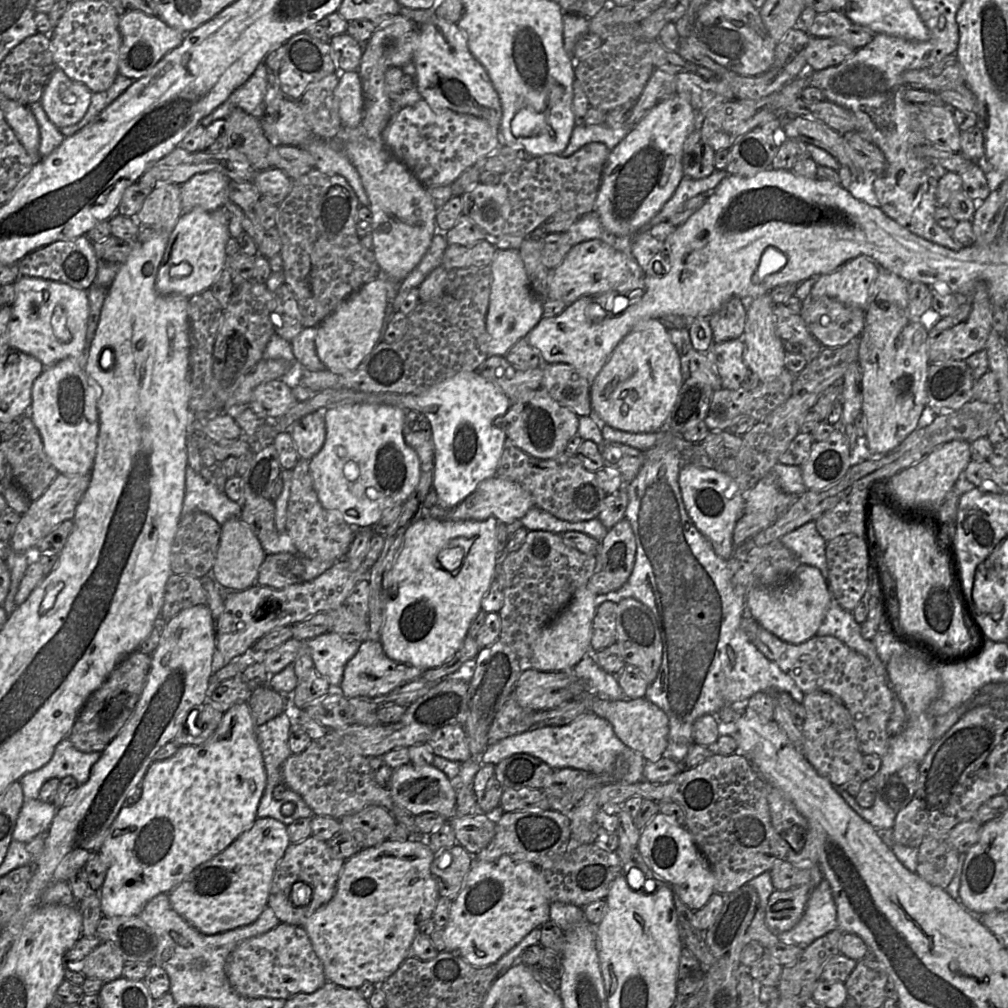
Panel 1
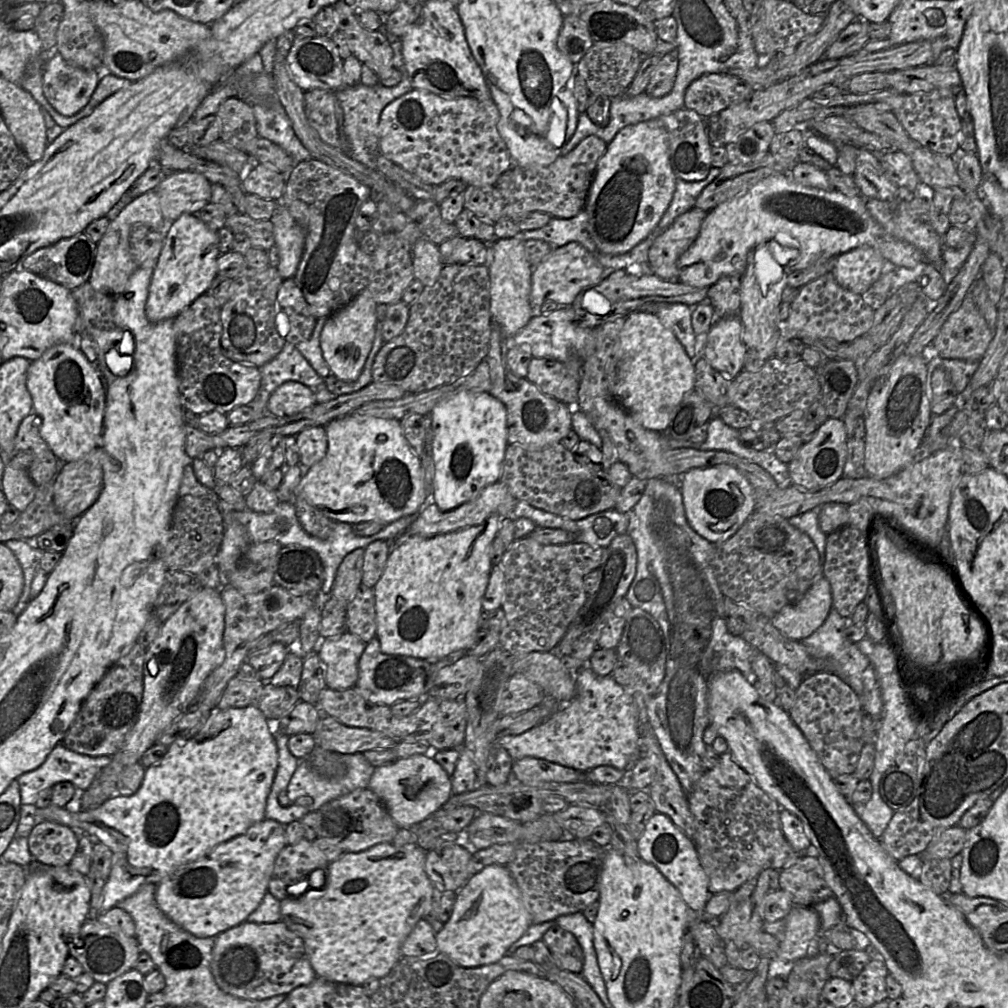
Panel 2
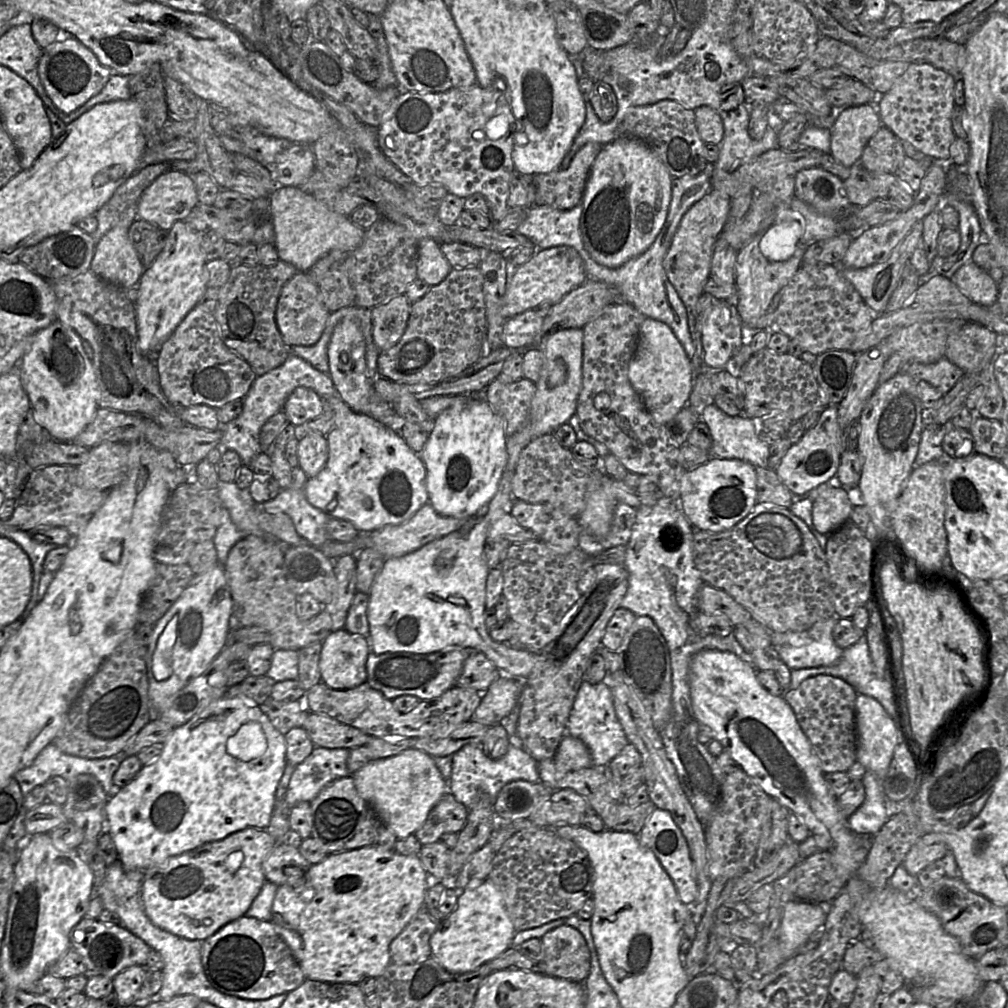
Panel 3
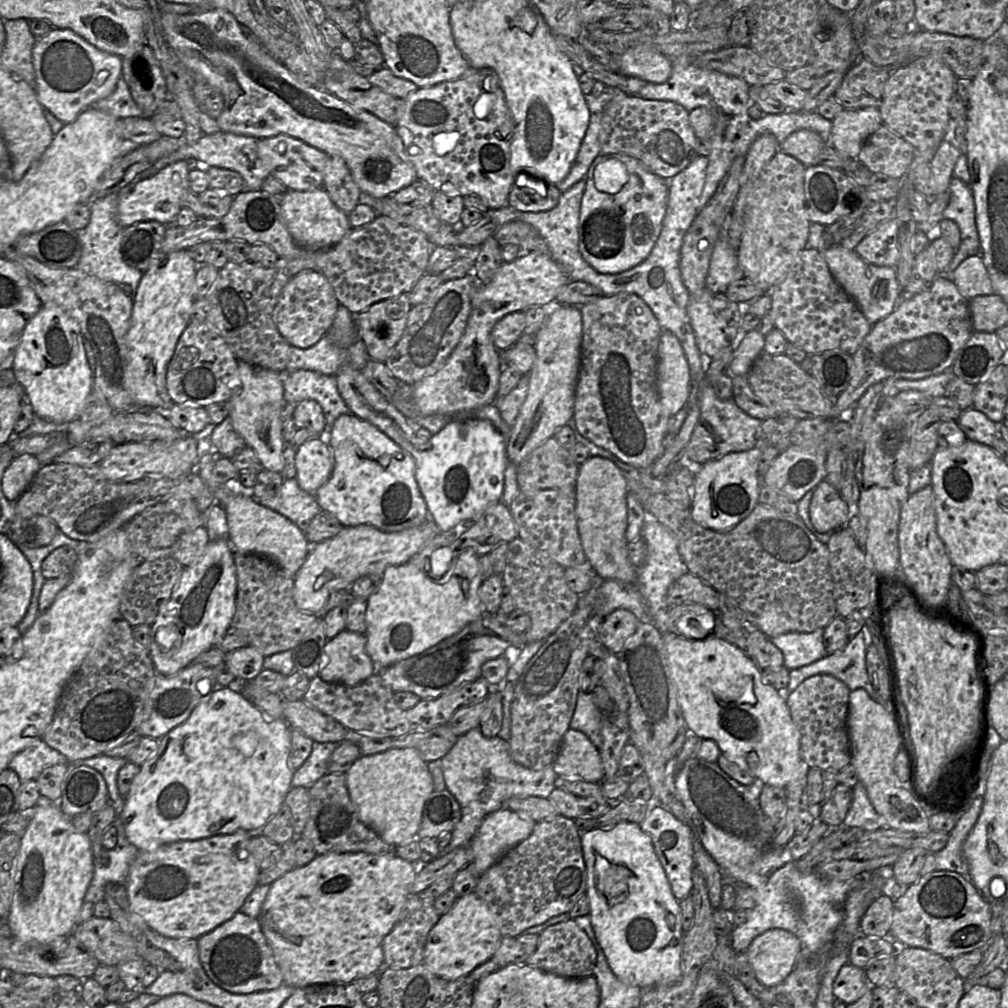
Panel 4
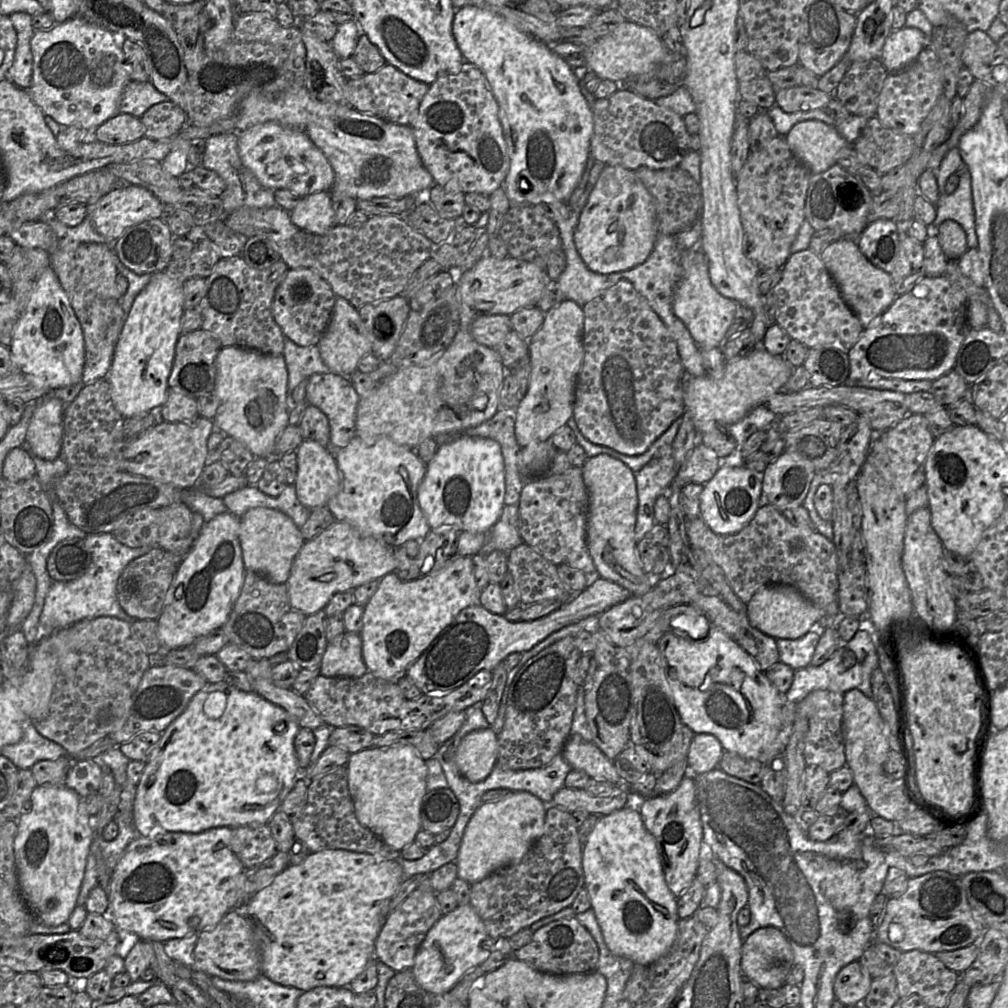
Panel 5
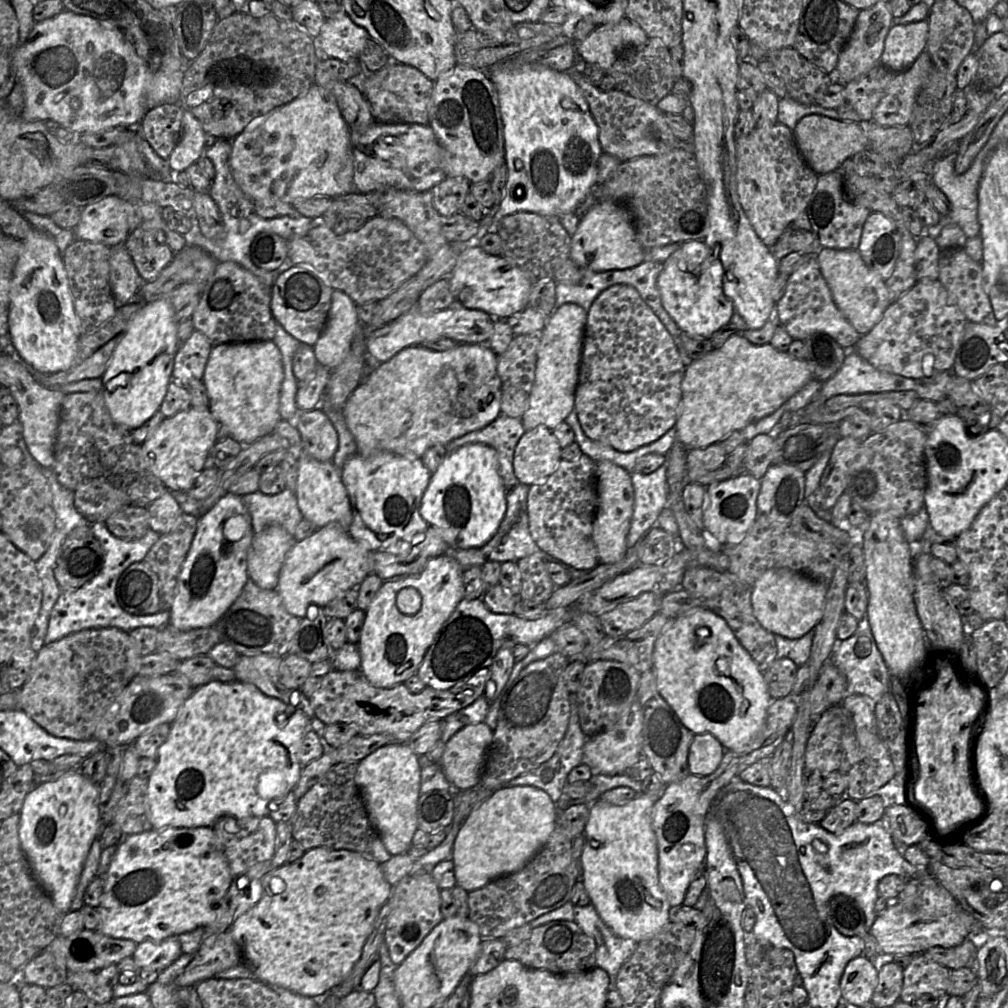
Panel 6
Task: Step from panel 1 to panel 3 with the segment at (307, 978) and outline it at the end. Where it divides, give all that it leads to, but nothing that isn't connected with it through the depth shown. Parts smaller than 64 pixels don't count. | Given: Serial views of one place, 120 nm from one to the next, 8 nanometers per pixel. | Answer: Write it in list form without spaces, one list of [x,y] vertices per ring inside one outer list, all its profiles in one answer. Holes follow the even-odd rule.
[[[242,916],[202,941],[205,975],[219,992],[246,1000],[266,1000],[298,988],[306,977],[288,944],[270,921]]]

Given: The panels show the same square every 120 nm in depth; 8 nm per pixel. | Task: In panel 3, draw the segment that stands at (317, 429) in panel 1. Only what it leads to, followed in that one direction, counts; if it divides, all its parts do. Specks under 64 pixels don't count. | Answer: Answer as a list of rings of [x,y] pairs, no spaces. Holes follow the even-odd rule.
[[[309,433],[298,442],[298,467],[308,478],[316,476],[328,459],[326,437],[319,433]]]

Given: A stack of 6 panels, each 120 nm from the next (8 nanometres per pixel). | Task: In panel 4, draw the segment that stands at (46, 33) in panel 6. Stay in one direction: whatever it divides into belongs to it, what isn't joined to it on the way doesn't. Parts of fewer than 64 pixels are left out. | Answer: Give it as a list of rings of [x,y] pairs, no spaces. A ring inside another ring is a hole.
[[[52,28],[46,35],[37,38],[32,50],[32,63],[39,103],[64,124],[74,121],[93,102],[112,94],[122,76],[122,57],[98,49],[70,29]]]

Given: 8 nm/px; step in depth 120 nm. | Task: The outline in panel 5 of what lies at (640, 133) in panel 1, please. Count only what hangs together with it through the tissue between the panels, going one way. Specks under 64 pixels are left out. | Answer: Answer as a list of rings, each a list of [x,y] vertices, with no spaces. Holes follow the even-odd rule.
[[[605,165],[574,233],[574,242],[584,263],[602,274],[628,270],[646,261],[657,237],[655,201],[635,171],[621,165]]]

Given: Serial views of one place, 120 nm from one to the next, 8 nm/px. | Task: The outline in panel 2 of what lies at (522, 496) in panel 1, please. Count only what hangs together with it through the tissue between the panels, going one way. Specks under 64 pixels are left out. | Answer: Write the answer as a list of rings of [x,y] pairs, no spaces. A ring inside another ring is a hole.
[[[497,481],[482,489],[473,500],[465,502],[450,511],[440,510],[435,502],[424,505],[408,527],[406,533],[422,537],[433,537],[481,524],[494,513],[498,514],[501,518],[517,519],[514,515],[517,501],[508,488],[501,481]]]

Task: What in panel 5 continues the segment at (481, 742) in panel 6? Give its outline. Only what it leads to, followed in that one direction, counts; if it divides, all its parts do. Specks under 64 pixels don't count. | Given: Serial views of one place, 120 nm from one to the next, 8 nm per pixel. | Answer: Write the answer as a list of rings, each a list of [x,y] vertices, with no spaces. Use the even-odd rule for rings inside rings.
[[[488,727],[474,730],[463,737],[455,754],[460,774],[476,783],[484,780],[497,763],[498,735]]]

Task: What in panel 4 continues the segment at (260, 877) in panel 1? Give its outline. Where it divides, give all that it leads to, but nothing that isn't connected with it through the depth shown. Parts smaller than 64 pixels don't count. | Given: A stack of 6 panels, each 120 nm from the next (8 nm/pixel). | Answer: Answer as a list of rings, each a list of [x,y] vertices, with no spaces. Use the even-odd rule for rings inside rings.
[[[238,830],[230,834],[215,835],[198,840],[182,840],[169,844],[160,845],[147,851],[139,851],[134,861],[131,863],[127,881],[125,884],[128,896],[129,906],[133,912],[140,915],[151,930],[159,933],[162,936],[169,938],[191,938],[198,939],[216,927],[232,918],[241,908],[246,897],[258,885],[258,876],[260,869],[255,863],[255,860],[248,850],[251,832],[246,830]]]

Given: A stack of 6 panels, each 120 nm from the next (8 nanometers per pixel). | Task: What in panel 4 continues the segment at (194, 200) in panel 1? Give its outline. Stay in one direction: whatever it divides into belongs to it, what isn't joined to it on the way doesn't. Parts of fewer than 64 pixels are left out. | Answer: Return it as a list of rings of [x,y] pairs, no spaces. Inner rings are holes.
[[[185,160],[174,162],[153,176],[134,180],[119,192],[117,221],[123,230],[143,221],[157,221],[165,226],[173,225],[174,219],[182,208],[180,200],[189,190],[188,168]]]

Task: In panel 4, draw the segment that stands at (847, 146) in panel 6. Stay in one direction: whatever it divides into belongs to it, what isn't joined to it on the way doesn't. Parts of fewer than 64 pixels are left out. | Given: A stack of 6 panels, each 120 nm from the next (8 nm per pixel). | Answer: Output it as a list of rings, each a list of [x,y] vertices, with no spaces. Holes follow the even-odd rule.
[[[808,129],[791,133],[780,144],[780,150],[798,160],[805,168],[818,164],[819,155],[825,147],[820,135]]]

